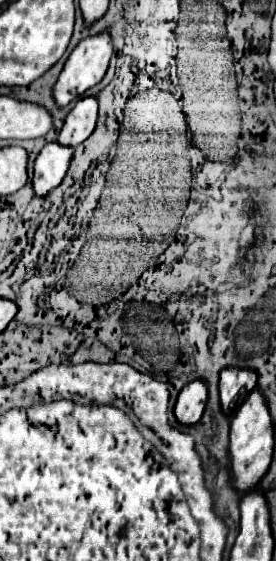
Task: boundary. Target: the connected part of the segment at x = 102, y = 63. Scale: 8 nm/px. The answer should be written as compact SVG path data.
M108 33L82 39L66 59L64 69L52 87L54 103L58 107L64 107L96 83L100 83L108 69L110 57L112 39Z

